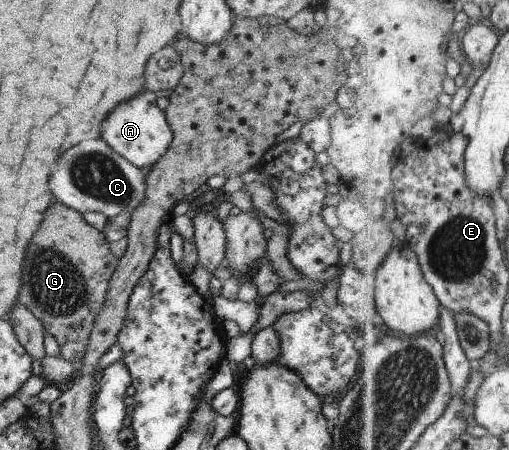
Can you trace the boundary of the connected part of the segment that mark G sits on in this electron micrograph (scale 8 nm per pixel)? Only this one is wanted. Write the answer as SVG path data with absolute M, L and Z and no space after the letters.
M58 202L50 204L44 210L44 218L38 230L32 234L24 252L18 302L24 304L25 308L40 322L43 330L50 333L56 340L61 359L77 365L82 358L87 336L104 302L108 281L116 268L117 260L110 252L104 235L88 225L79 212L66 208Z

